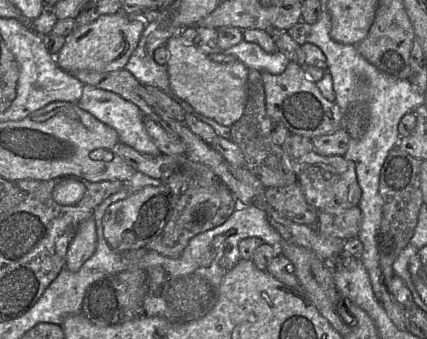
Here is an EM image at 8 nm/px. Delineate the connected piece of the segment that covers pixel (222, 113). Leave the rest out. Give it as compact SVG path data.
M180 34L171 37L166 47L169 58L166 68L170 88L192 108L223 126L232 126L243 115L248 98L249 69L239 60L217 63L210 60L199 46L185 41Z

